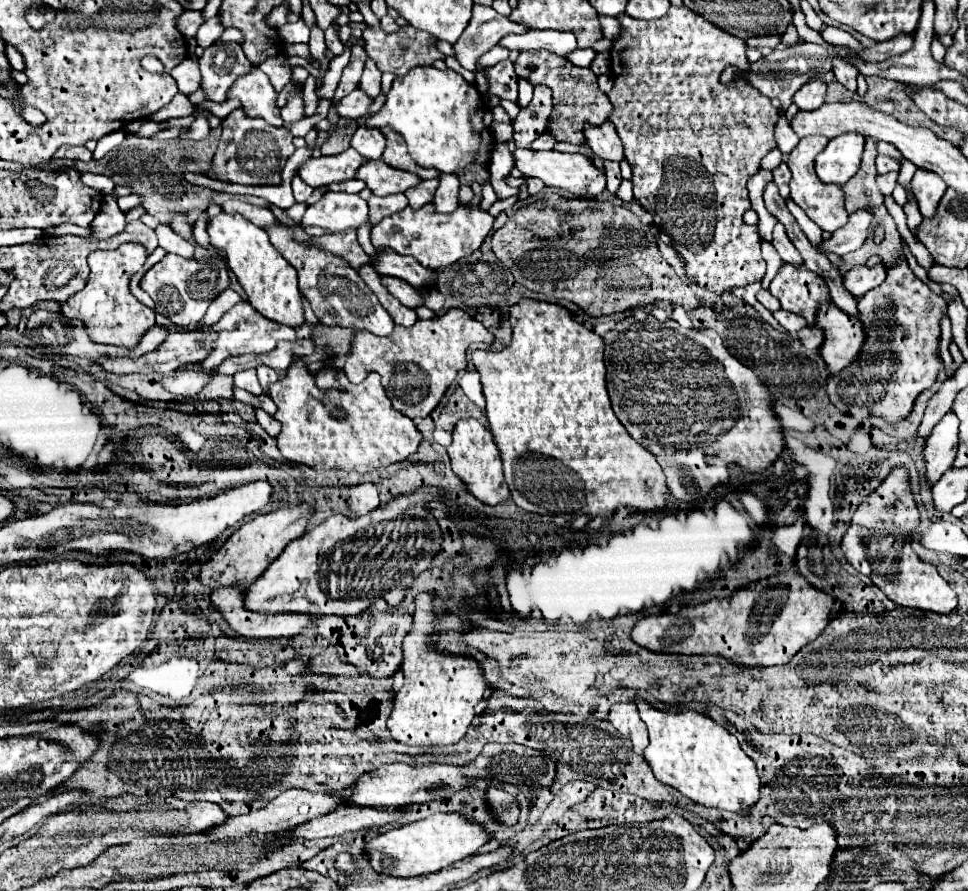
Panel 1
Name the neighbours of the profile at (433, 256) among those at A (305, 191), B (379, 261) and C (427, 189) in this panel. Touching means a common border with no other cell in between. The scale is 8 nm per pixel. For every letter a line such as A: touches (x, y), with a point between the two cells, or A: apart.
A: apart
B: touches (406, 255)
C: touches (421, 206)

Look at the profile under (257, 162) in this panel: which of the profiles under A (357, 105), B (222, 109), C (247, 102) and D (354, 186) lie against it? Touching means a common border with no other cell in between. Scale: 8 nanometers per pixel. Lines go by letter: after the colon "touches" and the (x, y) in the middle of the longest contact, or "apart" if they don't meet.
A: apart
B: touches (230, 112)
C: touches (259, 118)
D: apart

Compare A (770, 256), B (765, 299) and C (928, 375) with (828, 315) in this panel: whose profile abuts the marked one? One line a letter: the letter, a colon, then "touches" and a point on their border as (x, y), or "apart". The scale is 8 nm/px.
A: apart
B: apart
C: touches (860, 351)

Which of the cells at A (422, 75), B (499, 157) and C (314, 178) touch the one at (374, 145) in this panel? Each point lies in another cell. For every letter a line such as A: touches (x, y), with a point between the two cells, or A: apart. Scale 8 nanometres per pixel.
A: touches (371, 127)
B: apart
C: touches (357, 152)

